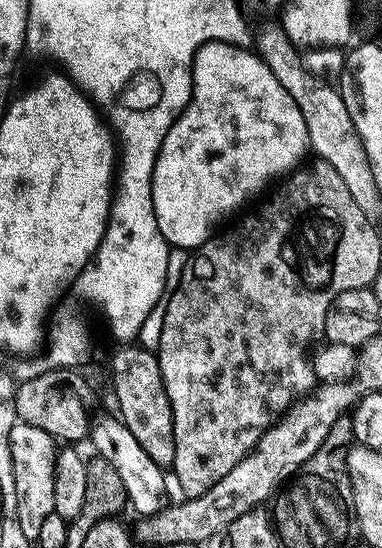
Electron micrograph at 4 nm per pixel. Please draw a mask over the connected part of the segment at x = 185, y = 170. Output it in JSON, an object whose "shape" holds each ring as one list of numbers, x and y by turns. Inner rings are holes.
{"shape":[[204,43,196,51,196,56,192,62,192,100,184,106,184,112,174,121,174,125,168,130,160,146,152,174,154,213,158,217,158,229,162,229,162,237,173,248,199,249,203,247,204,242,217,230,216,222,219,219,226,218,235,207,242,206,255,191,262,190,271,179,277,178,276,180,279,180,281,177,287,176,305,158,303,155,309,154,306,122,304,122,294,98,290,97,290,93,286,93,286,89,282,89,278,77,274,77,274,73,268,68,267,62,259,54,253,53,251,55,250,52,244,50,248,49,235,43]]}

